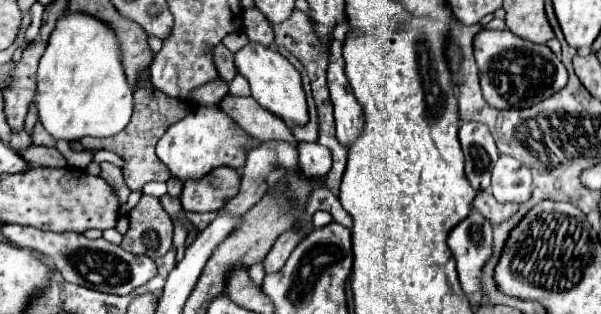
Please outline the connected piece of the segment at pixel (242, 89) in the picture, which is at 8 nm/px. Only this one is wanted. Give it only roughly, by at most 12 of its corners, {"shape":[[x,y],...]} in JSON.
{"shape":[[237,75],[229,93],[249,95],[249,83],[241,75]]}

